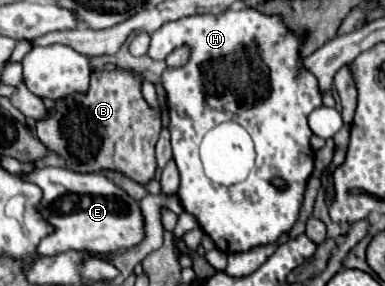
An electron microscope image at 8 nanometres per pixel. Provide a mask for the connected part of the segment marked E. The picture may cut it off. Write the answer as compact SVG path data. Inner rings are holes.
M44 167L22 177L26 177L26 181L34 181L44 191L38 211L44 213L44 217L56 227L50 237L40 241L38 253L54 255L64 253L66 249L126 253L144 241L146 231L140 203L102 173L78 173L60 167Z

